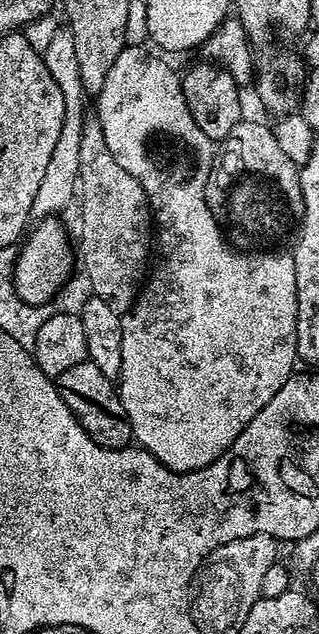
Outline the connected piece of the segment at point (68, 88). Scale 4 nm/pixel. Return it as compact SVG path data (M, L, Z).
M60 28L51 34L47 47L42 47L43 63L49 68L49 76L57 80L57 88L61 88L61 96L65 96L65 112L67 123L61 128L61 136L57 136L57 148L53 148L53 156L45 168L45 177L41 180L41 188L37 188L37 196L33 196L31 217L42 220L48 216L58 215L59 209L77 194L79 181L78 152L80 151L81 130L85 117L83 101L85 95L81 84L81 68L77 68L77 51L73 48L73 36L70 30Z

